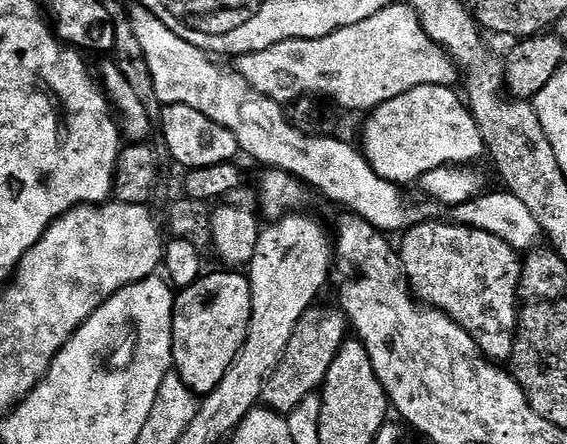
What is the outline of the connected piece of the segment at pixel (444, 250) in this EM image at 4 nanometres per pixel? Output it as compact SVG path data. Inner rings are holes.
M418 222L400 240L401 266L405 269L412 295L418 301L429 306L445 303L444 311L461 322L465 322L465 319L485 320L486 330L497 336L509 338L516 333L519 315L517 287L522 261L517 251L507 246L507 242L495 238L493 234L452 222ZM465 280L481 280L481 305L478 308L464 308L465 292L461 287Z

